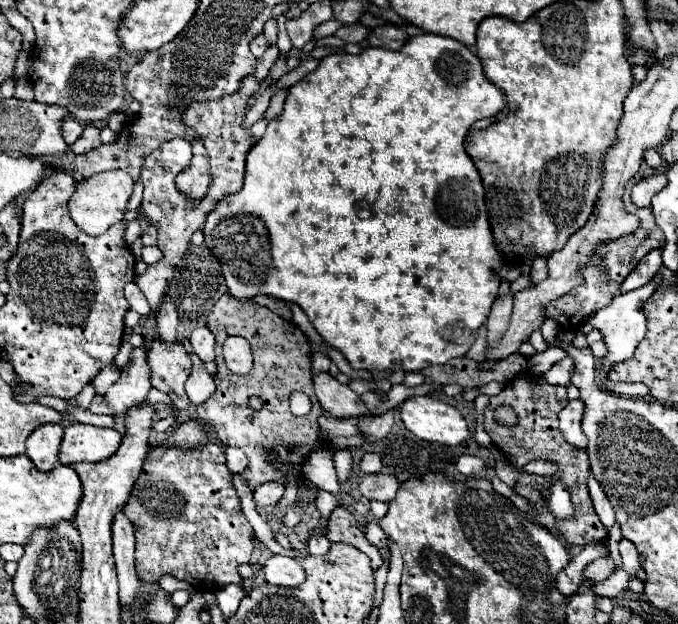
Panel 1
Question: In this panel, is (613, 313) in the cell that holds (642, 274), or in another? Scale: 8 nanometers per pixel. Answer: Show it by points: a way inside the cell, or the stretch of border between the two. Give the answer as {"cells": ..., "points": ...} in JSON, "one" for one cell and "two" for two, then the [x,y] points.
{"cells":"two","points":[[621,293],[637,290],[638,288],[641,288],[642,286],[649,284],[651,281],[656,280]]}

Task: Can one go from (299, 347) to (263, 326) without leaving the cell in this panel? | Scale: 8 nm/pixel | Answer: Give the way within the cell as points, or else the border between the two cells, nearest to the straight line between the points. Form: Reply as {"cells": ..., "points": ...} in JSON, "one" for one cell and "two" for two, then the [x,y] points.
{"cells":"one","points":[[280,341]]}

